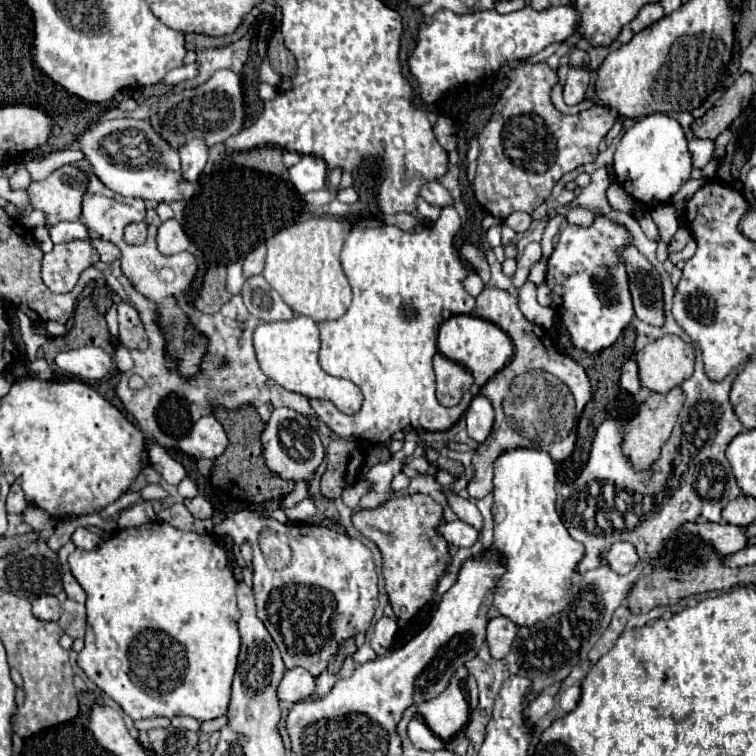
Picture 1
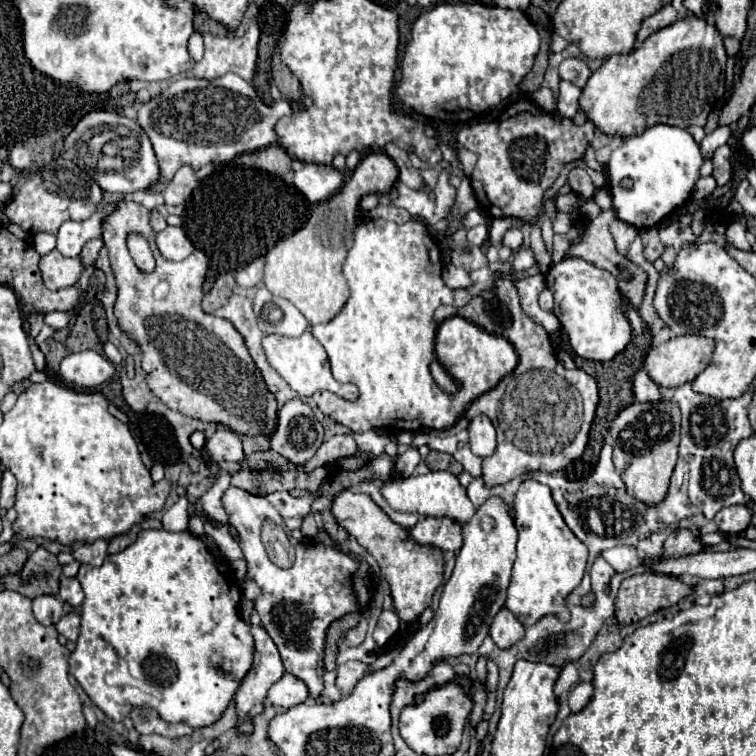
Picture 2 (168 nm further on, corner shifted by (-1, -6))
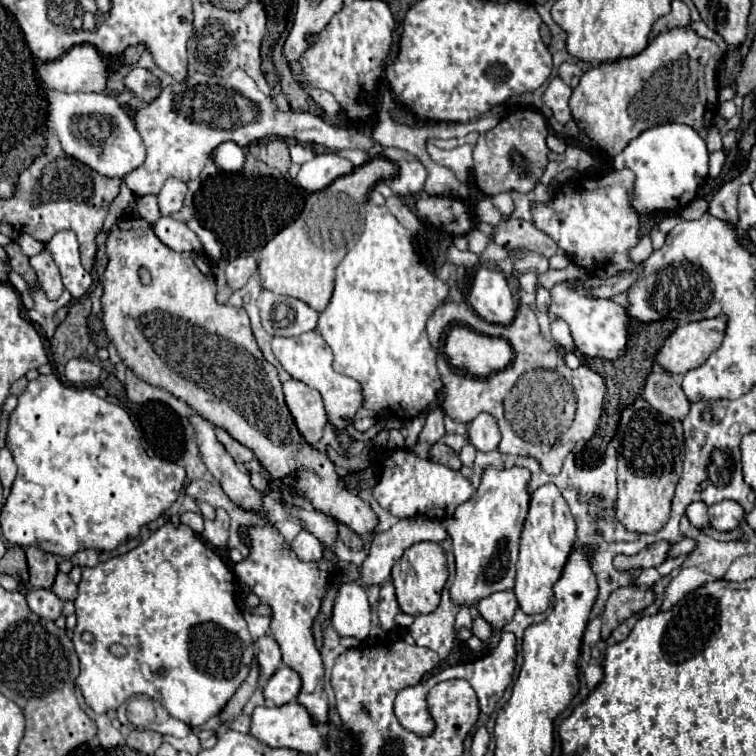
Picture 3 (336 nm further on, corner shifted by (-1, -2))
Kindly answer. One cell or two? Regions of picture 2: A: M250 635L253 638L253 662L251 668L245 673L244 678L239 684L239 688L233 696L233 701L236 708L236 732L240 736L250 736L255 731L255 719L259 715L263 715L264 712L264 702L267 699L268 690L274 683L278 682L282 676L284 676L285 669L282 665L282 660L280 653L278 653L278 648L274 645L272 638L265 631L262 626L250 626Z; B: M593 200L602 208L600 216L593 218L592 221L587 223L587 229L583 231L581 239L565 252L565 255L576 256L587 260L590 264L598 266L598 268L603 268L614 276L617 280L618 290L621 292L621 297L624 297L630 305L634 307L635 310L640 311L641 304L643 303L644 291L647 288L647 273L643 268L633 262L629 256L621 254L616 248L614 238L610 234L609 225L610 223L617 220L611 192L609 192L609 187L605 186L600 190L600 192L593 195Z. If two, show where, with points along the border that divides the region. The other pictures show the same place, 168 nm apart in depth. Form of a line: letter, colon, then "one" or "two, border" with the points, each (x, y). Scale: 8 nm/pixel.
A: one
B: one

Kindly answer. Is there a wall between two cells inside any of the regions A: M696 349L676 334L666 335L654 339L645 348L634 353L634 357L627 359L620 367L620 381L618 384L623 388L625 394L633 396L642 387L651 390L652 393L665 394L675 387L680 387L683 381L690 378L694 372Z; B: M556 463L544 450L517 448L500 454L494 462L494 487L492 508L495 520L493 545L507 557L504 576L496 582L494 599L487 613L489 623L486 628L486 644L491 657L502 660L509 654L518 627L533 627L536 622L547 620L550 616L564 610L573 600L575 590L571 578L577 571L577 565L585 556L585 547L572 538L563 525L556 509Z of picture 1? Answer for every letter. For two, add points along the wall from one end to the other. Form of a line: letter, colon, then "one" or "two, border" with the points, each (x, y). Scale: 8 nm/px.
A: two, border (634, 357), (638, 367), (639, 381), (642, 386)
B: two, border (489, 619), (496, 616), (506, 616), (517, 627)

